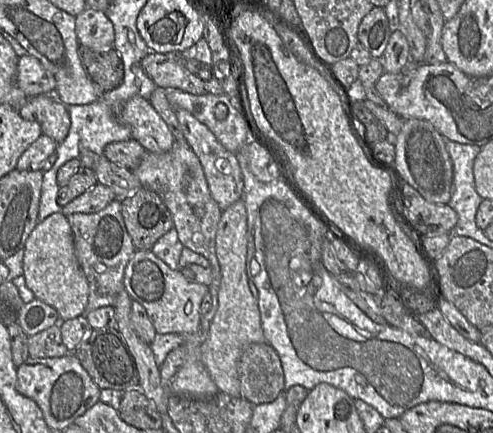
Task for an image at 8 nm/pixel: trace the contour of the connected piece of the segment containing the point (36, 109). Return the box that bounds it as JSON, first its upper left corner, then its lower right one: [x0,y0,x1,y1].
[19,95,70,144]

